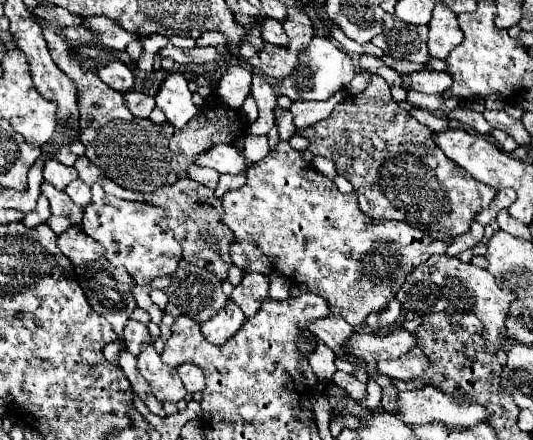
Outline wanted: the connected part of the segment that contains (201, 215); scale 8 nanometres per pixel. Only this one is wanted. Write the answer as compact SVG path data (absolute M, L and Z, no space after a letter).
M82 156L82 160L78 160L78 164L74 166L78 170L78 176L82 182L86 182L88 186L92 186L94 182L98 182L106 194L112 194L116 198L124 198L124 200L134 200L134 202L146 202L146 204L154 204L164 208L164 218L168 222L168 226L176 232L176 240L182 246L182 258L190 264L196 266L206 266L206 270L214 272L218 276L218 280L226 280L228 276L228 268L232 266L232 258L230 258L230 244L234 242L234 232L224 224L222 216L224 216L224 208L220 198L214 196L214 188L206 188L190 178L182 178L176 180L174 184L156 188L150 194L142 194L142 192L132 192L126 190L122 186L118 186L116 182L112 182L110 178L106 178L86 156Z

